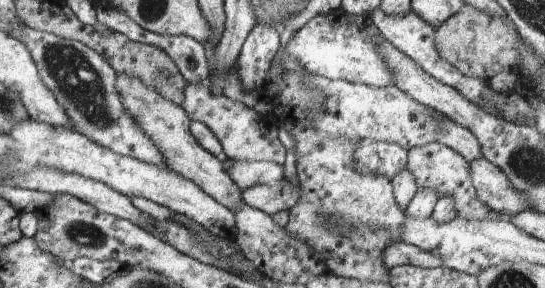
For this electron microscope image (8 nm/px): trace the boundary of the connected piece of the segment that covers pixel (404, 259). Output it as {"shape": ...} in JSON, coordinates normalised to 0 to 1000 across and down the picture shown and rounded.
{"shape":[[[741,837],[712,854],[701,875],[701,903],[708,917],[708,938],[730,920],[760,920],[785,934],[813,924],[807,889]]]}

